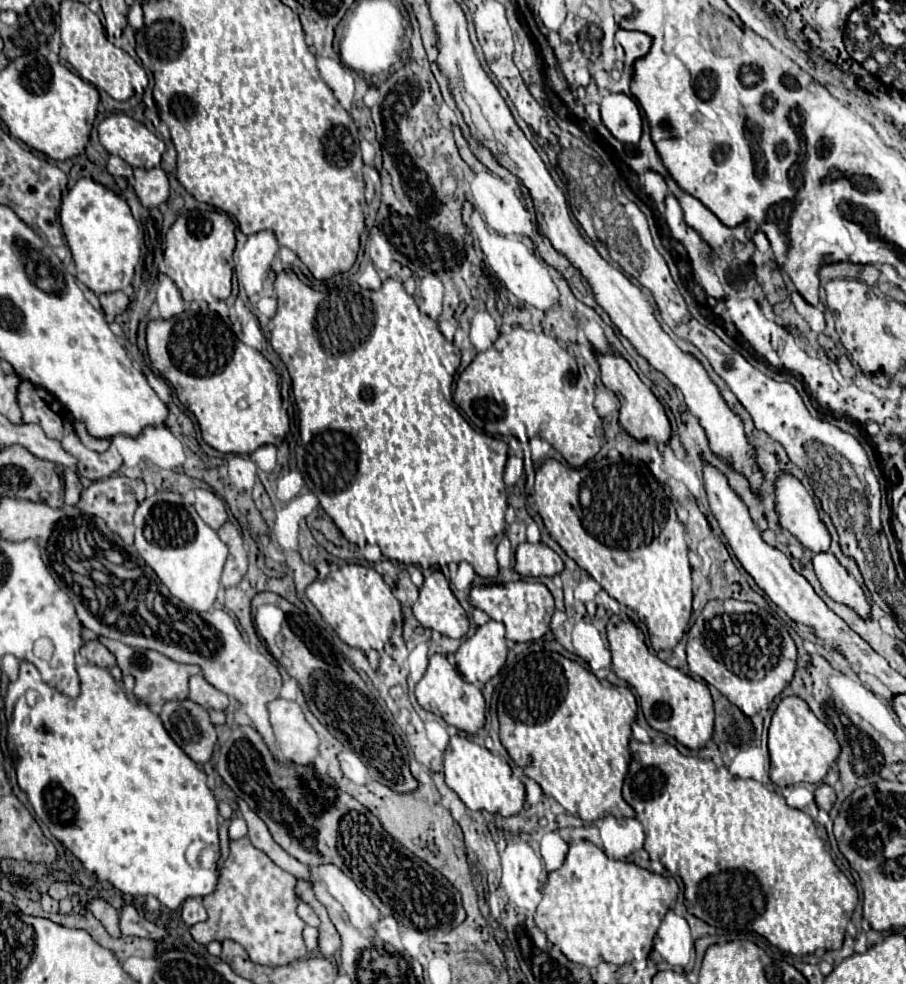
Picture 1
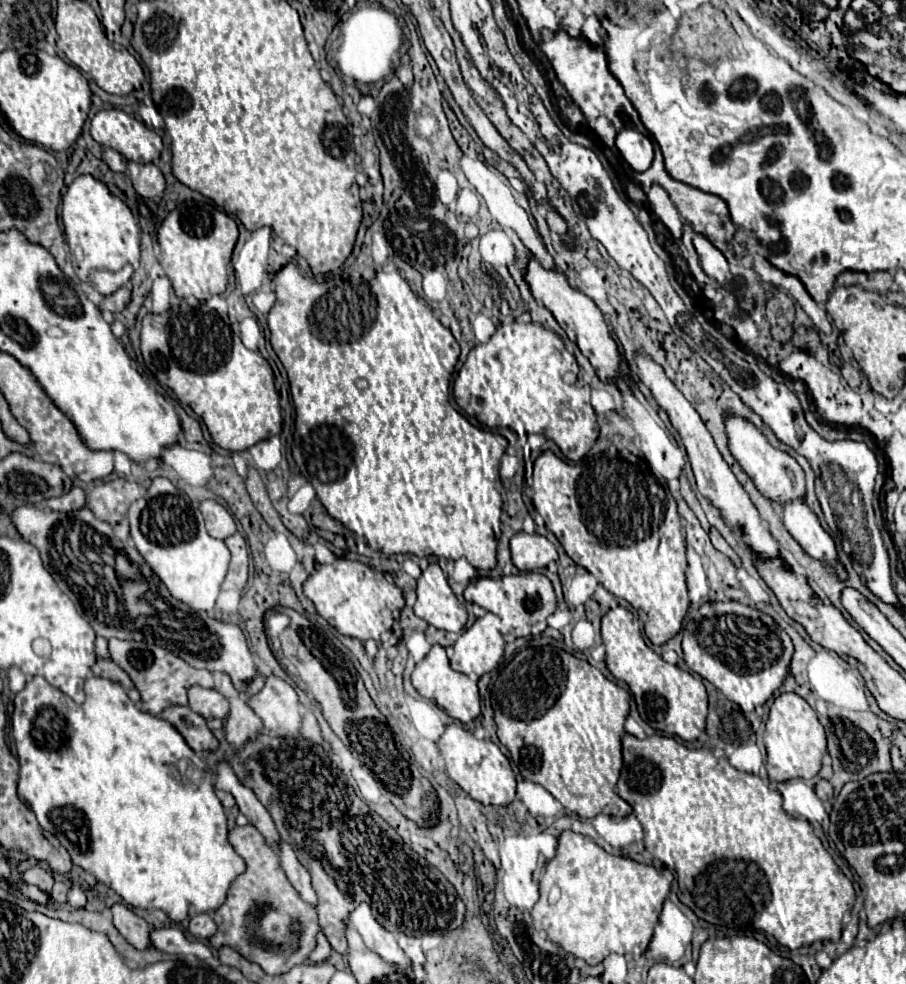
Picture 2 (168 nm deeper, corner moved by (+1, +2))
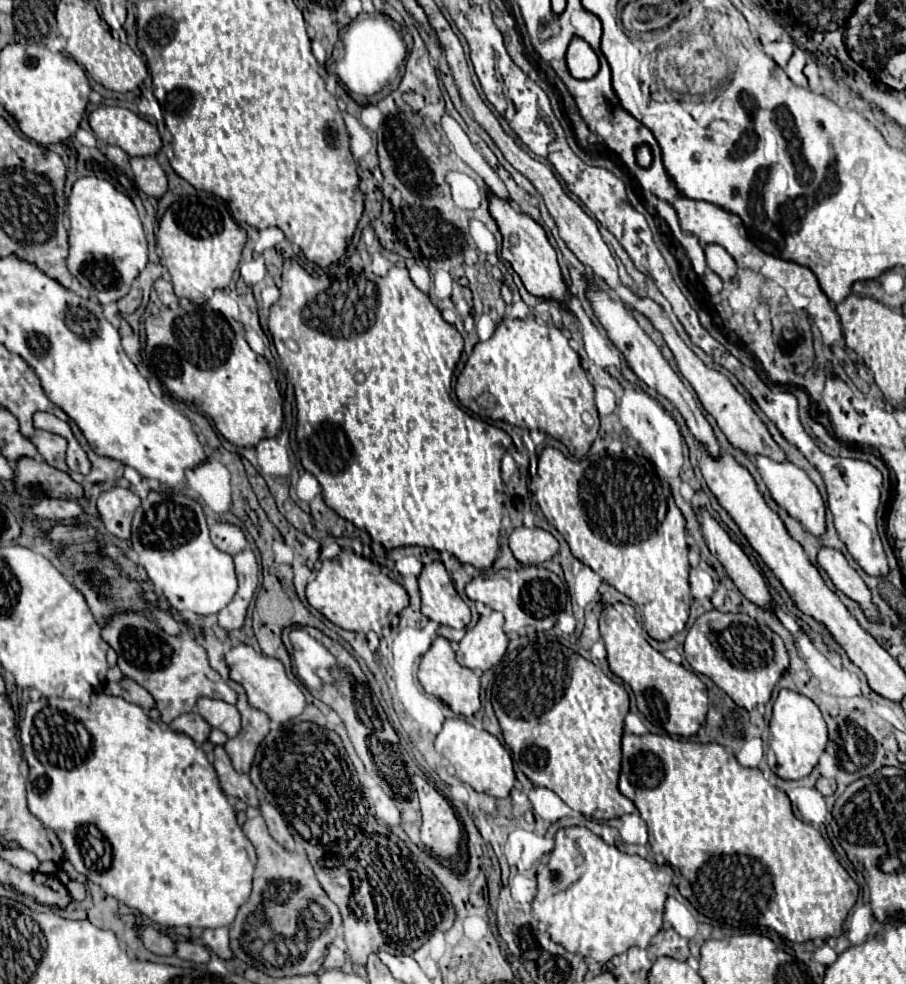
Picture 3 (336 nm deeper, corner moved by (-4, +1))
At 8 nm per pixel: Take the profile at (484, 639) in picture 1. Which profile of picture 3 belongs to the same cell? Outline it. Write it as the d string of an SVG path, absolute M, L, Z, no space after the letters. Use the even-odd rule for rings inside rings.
M493 611L489 617L481 617L475 627L469 627L467 633L465 633L465 637L459 641L457 661L463 667L467 667L471 671L481 671L481 673L487 671L487 669L491 669L493 665L497 665L503 659L503 655L507 651L507 643L509 643L507 635L503 633L503 621L505 621L503 615L497 613L497 611Z

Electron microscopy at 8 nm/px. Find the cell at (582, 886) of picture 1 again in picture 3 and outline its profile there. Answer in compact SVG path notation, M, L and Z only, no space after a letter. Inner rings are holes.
M565 827L555 835L555 849L549 863L537 871L537 895L533 899L533 917L541 921L551 939L571 953L593 957L605 965L611 957L627 953L631 947L645 949L663 925L663 905L673 881L669 865L655 865L639 855L627 855L617 847L607 845L587 827Z

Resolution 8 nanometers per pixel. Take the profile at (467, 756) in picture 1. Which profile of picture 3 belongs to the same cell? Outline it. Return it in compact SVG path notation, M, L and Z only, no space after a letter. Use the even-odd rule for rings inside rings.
M447 719L441 733L435 739L435 749L455 767L455 775L471 785L475 791L483 791L491 797L503 799L509 797L513 785L515 785L515 771L513 771L513 761L507 753L507 749L493 737L491 733L483 729L475 729L473 725L465 723L463 719Z

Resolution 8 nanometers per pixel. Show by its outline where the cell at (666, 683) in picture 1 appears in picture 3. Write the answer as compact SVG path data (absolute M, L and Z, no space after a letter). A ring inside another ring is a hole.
M617 603L605 607L599 619L599 627L607 647L607 659L611 671L619 679L629 683L637 699L637 709L647 717L647 721L657 727L663 727L669 735L679 735L679 737L695 735L699 727L705 725L707 707L709 707L705 683L693 671L665 659L659 651L655 651L647 643L647 639L643 637L641 617L631 605Z

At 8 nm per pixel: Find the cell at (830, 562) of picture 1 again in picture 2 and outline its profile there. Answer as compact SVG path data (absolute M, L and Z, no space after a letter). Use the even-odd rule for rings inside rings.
M796 498L792 502L786 502L786 504L782 504L782 512L784 512L782 520L784 520L786 530L804 548L804 552L810 554L812 558L820 558L826 564L830 564L836 570L836 574L844 580L846 570L842 568L842 564L836 558L834 540L820 526L818 516L812 512L812 508L806 504L806 500Z

